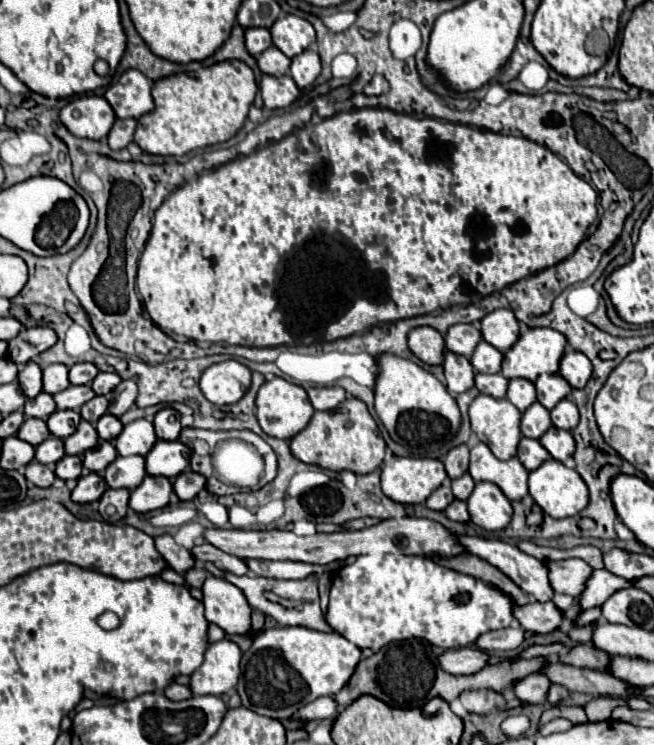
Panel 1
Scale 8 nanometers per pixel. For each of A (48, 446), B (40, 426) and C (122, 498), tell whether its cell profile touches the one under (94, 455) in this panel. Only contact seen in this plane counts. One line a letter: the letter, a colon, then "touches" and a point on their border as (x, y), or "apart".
A: apart
B: apart
C: apart

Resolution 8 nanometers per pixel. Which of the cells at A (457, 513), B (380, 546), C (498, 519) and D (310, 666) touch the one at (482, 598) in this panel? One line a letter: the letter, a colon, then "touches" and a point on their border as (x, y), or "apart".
A: apart
B: touches (393, 553)
C: apart
D: touches (347, 639)

